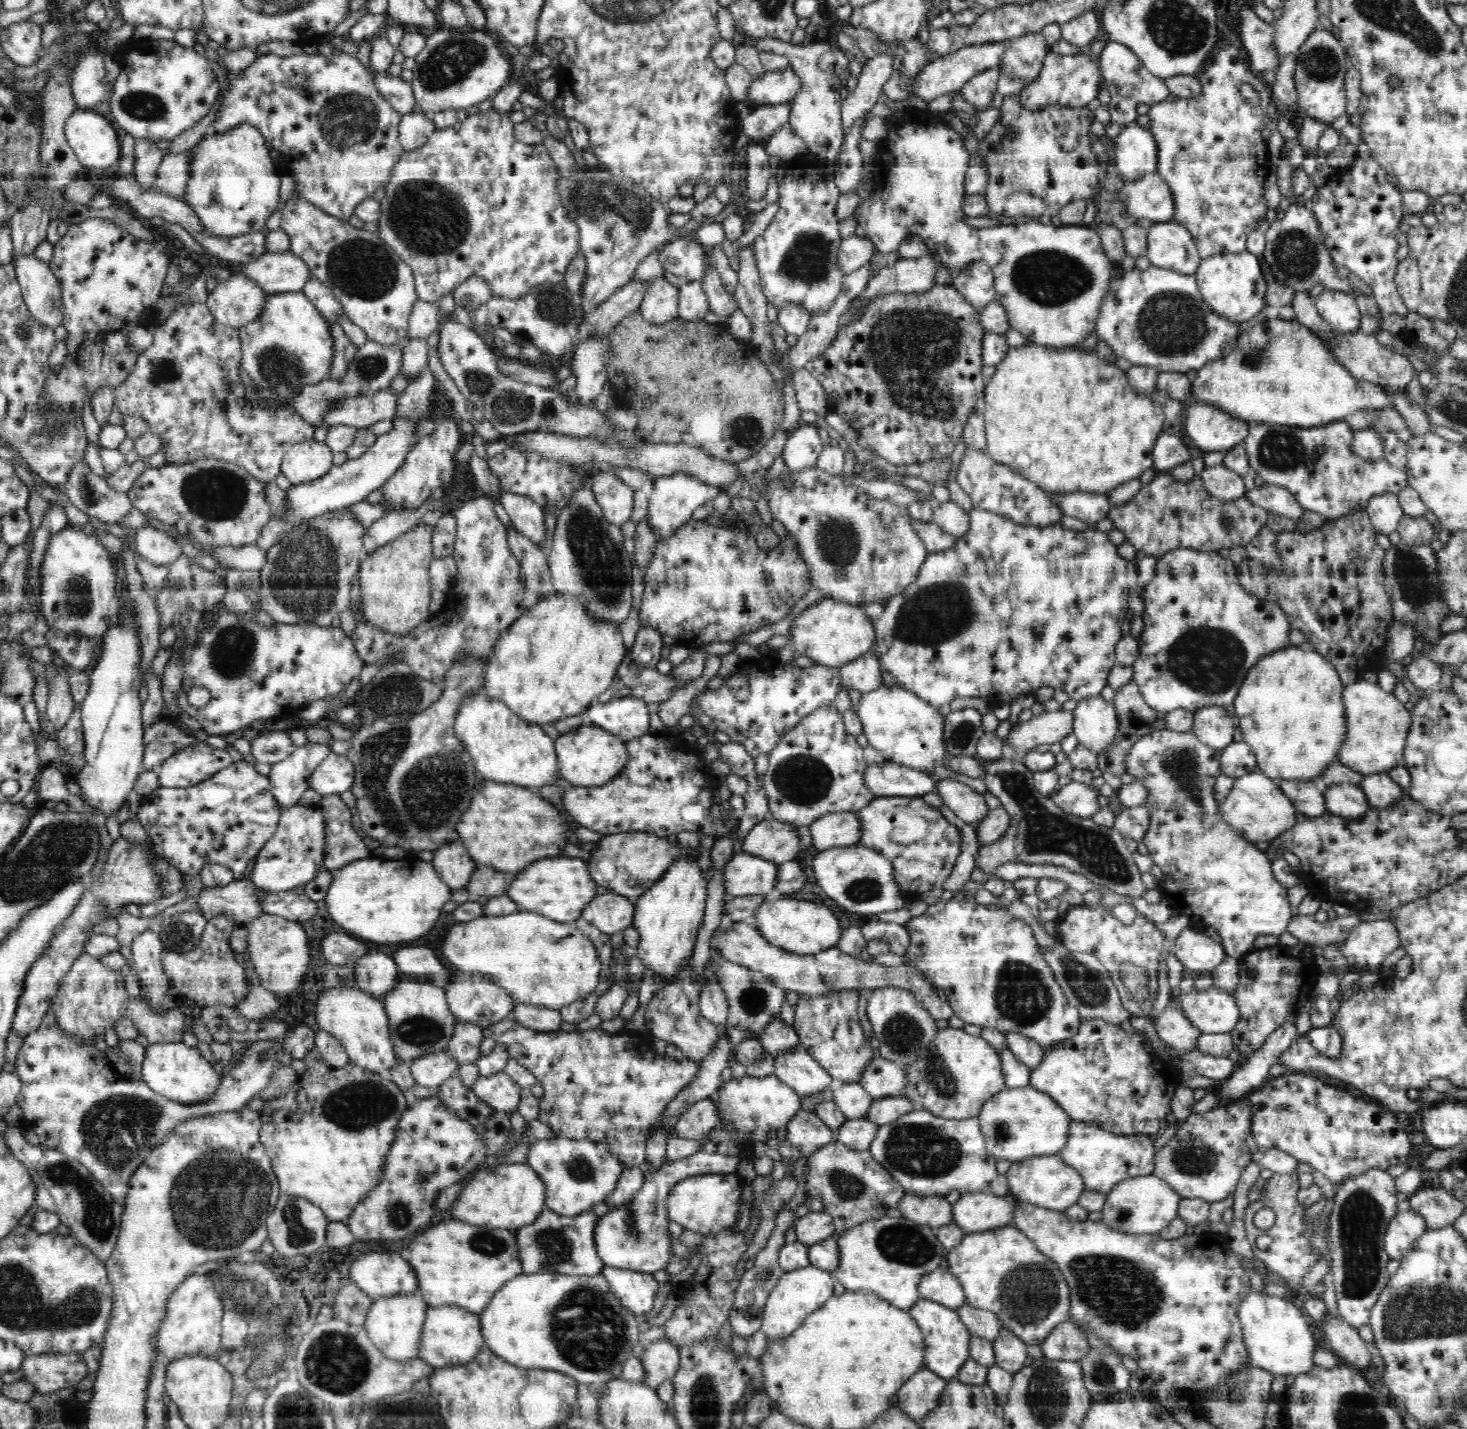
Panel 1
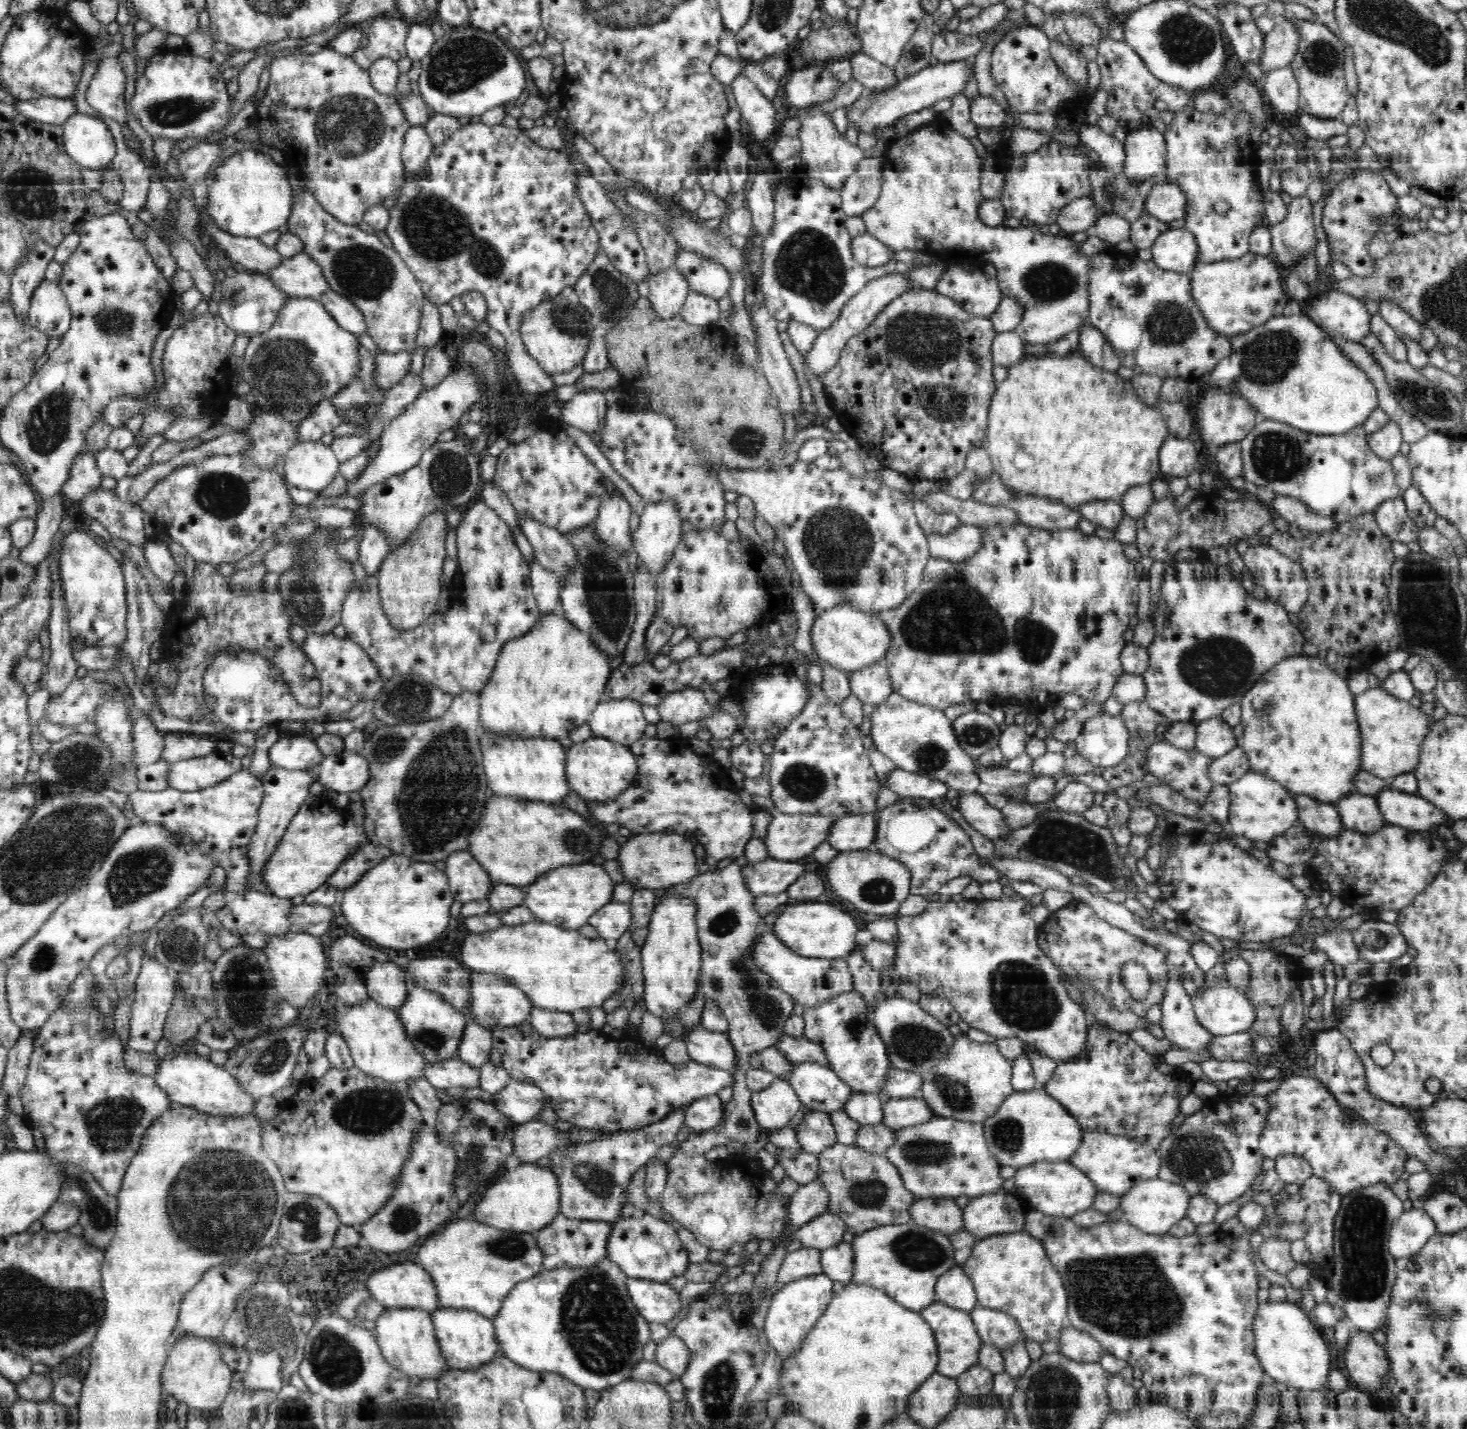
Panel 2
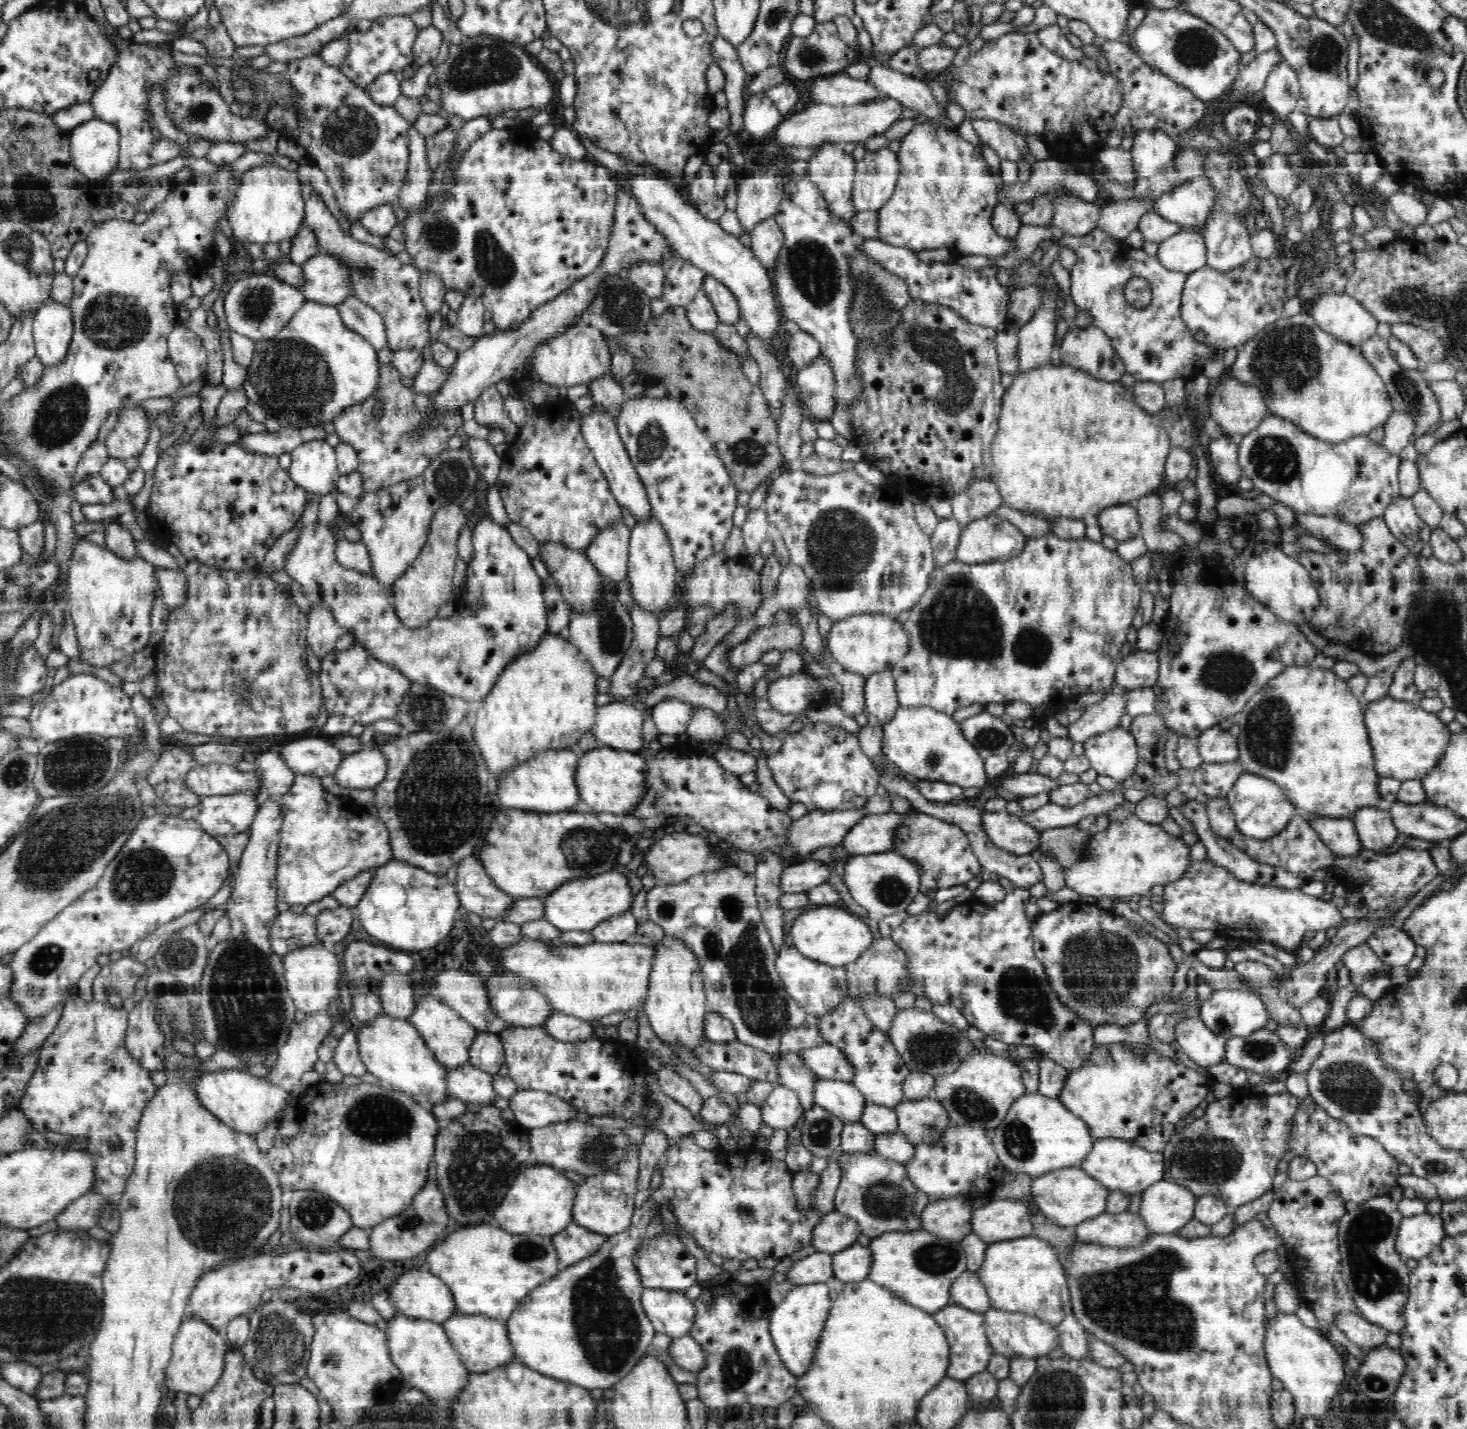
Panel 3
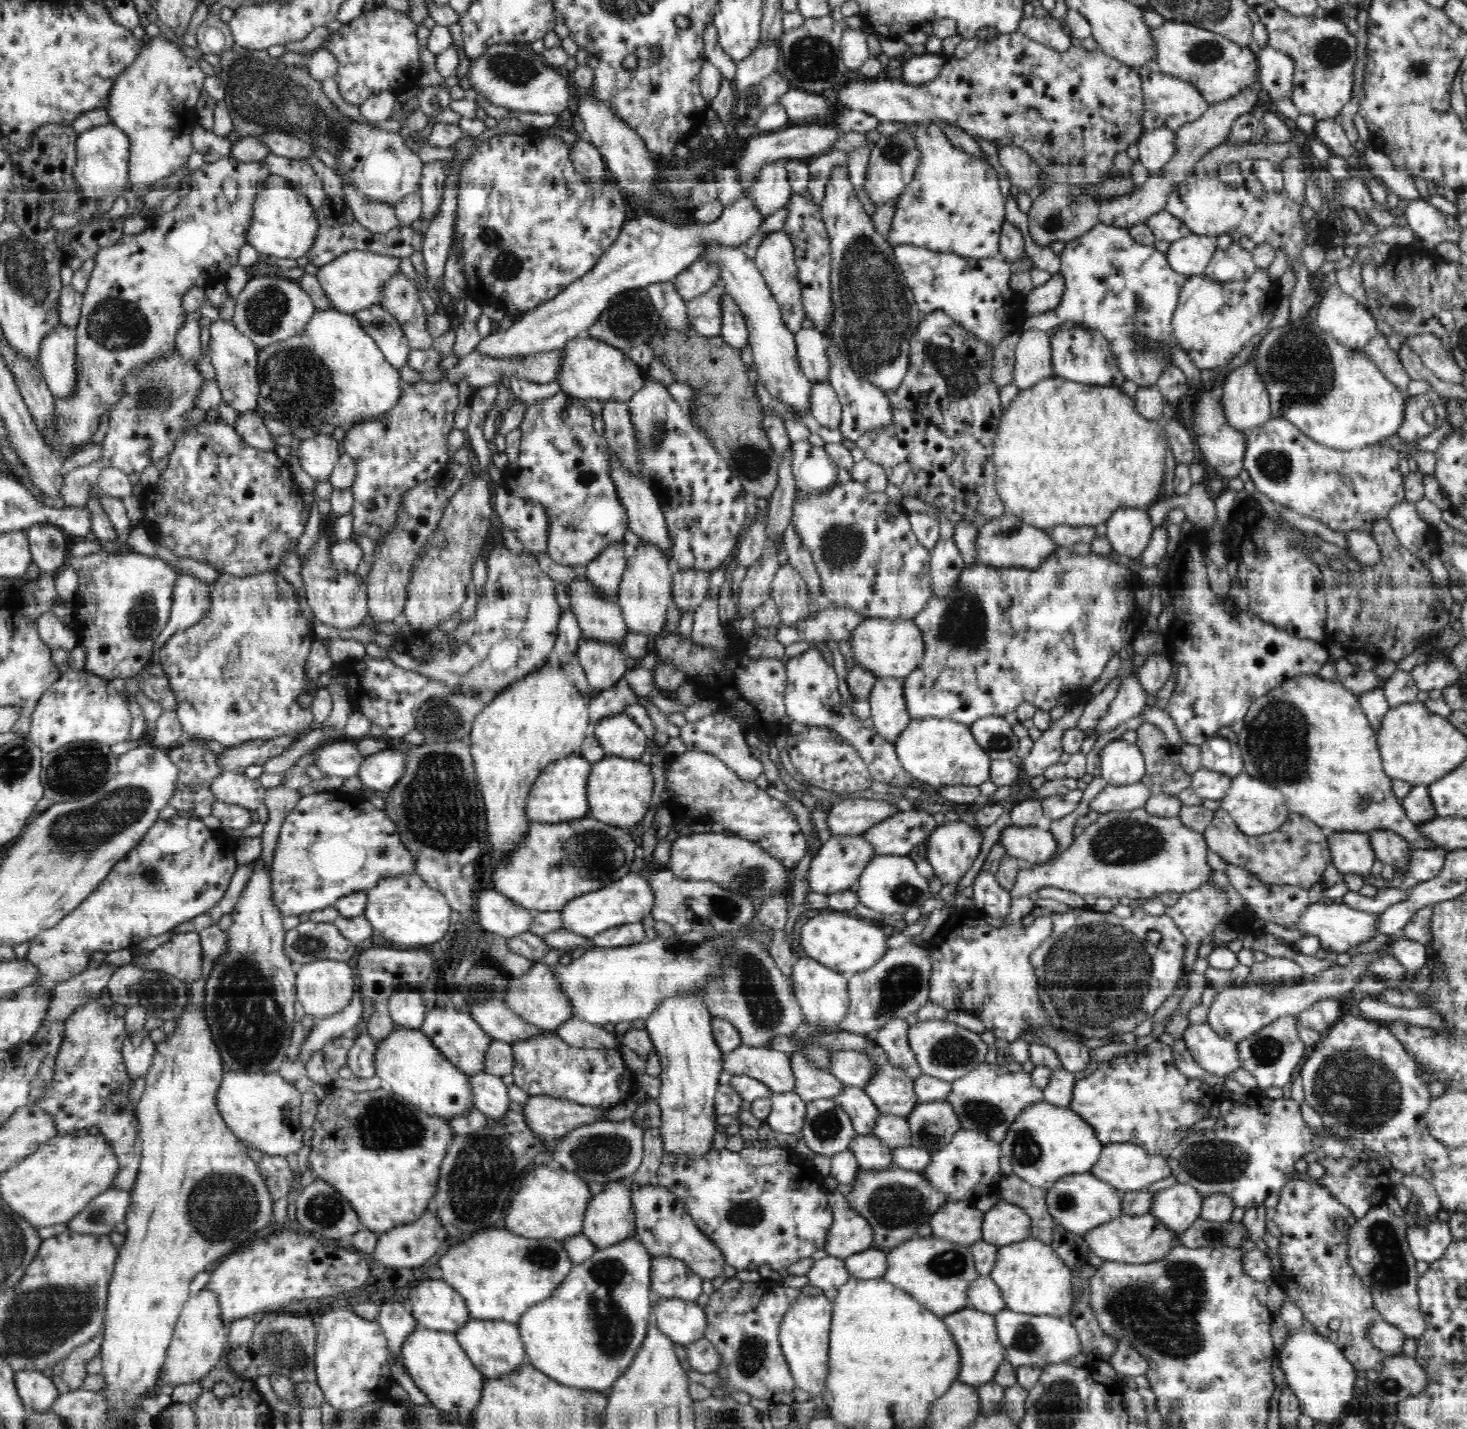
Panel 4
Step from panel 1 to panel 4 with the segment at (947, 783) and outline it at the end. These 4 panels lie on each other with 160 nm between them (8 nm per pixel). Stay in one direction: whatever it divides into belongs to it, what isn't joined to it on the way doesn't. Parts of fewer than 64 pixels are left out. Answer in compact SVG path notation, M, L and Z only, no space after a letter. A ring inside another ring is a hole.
M1010 824L1002 830L999 842L1006 855L1014 856L1027 865L1049 862L1057 849L1055 836L1036 825L1018 827Z

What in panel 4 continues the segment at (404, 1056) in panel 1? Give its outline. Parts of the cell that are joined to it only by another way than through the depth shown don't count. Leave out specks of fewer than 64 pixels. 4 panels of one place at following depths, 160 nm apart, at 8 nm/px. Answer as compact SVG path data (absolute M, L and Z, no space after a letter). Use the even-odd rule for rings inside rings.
M435 1007L426 1013L419 1029L435 1044L435 1047L456 1067L468 1075L485 1072L484 1059L488 1045L493 1039L484 1029L470 1016L466 1010L457 1007Z

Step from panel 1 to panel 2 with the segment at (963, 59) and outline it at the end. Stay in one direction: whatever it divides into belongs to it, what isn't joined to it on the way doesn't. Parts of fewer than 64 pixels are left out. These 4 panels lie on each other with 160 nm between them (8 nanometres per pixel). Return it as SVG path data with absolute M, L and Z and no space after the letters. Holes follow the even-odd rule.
M974 59L955 60L952 62L930 65L922 68L920 72L912 74L910 78L902 80L882 94L872 96L867 91L858 97L848 107L847 120L853 122L860 132L874 134L877 128L886 128L894 124L901 116L918 112L919 110L932 107L936 102L944 98L952 99L956 94L962 93L968 80L972 80L974 74Z

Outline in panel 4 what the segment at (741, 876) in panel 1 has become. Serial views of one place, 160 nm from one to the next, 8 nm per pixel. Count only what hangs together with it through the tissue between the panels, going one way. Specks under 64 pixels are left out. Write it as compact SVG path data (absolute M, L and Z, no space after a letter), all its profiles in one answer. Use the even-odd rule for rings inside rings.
M861 834L854 836L831 835L813 856L808 874L806 874L811 892L832 894L849 890L850 886L856 886L860 874L863 873L874 855L876 855L875 848L872 848L872 845L864 840Z

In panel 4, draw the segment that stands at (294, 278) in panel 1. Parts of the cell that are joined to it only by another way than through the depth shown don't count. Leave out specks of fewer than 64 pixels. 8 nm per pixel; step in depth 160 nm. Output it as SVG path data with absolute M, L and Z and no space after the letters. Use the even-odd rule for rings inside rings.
M346 250L332 262L319 267L315 277L324 289L326 297L334 309L353 315L366 308L378 306L382 302L383 284L396 272L400 271L400 259L384 256L366 250Z

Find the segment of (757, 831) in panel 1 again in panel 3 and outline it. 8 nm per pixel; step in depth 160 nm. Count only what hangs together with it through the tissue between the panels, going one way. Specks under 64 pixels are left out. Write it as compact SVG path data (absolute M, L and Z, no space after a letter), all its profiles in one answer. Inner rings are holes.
M852 808L848 810L809 810L797 820L793 820L791 827L787 830L787 846L793 848L793 852L798 854L799 860L806 859L814 850L824 848L824 846L836 847L840 845L844 835L858 824L859 820L867 815L864 808Z

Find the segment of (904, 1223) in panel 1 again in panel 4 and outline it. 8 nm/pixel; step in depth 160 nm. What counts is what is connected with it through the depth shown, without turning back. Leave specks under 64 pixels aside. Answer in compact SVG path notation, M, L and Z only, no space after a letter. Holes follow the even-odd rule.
M912 1237L888 1252L888 1270L881 1278L912 1295L938 1316L951 1315L967 1306L967 1290L980 1276L969 1246L945 1238Z

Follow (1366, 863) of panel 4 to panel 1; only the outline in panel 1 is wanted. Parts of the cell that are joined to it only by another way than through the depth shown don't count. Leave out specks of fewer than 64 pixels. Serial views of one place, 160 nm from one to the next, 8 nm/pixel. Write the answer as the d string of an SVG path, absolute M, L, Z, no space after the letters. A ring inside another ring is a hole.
M1277 780L1280 791L1292 801L1298 813L1306 816L1322 816L1327 811L1323 793L1312 782Z

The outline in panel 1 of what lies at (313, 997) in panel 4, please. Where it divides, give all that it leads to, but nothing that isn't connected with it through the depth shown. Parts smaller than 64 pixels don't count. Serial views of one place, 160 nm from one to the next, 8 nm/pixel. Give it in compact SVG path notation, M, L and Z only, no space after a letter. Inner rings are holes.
M264 911L259 917L246 924L247 951L260 984L275 995L289 995L304 982L310 962L310 939L306 938L304 926L292 920L285 920Z

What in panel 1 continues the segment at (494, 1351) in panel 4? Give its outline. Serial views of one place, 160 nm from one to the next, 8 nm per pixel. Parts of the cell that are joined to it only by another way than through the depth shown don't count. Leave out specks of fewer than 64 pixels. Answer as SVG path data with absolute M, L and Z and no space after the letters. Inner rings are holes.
M451 1305L429 1307L421 1330L418 1359L435 1367L458 1367L475 1358L485 1342L478 1314Z

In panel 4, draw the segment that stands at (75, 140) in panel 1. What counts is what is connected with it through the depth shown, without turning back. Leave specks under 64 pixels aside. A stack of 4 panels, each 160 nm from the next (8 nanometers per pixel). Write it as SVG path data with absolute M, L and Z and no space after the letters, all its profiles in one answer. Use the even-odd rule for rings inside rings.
M114 123L98 125L79 133L75 148L76 168L73 174L86 202L95 199L101 203L111 195L123 196L129 189L130 147L130 139Z

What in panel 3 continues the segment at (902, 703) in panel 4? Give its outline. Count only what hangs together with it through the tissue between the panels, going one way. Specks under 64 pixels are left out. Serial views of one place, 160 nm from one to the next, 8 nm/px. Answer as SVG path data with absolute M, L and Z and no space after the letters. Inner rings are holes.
M890 671L876 672L866 677L864 686L865 709L884 724L888 724L900 708L895 681Z

